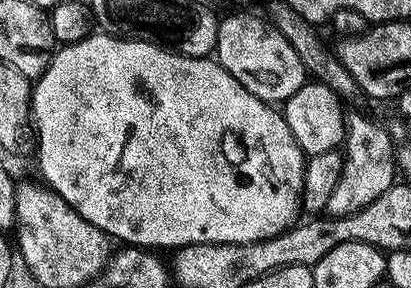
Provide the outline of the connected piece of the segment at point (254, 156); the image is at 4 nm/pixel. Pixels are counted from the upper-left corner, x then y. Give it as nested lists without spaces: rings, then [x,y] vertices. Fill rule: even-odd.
[[[93,32],[87,38],[61,45],[53,53],[52,63],[48,65],[41,78],[35,79],[32,88],[32,120],[35,129],[38,131],[38,154],[40,150],[41,174],[39,174],[39,177],[44,179],[52,190],[58,192],[62,196],[62,200],[66,200],[66,204],[70,204],[70,208],[74,208],[74,212],[78,212],[78,216],[90,220],[90,224],[94,224],[103,234],[107,234],[109,239],[116,241],[117,238],[120,244],[139,246],[141,248],[157,248],[156,246],[175,248],[198,244],[199,242],[257,242],[286,232],[290,227],[297,225],[298,219],[301,217],[299,214],[302,214],[306,155],[304,149],[300,146],[300,142],[294,138],[294,132],[290,130],[290,124],[286,124],[283,113],[273,103],[263,102],[261,98],[254,96],[249,90],[242,88],[242,84],[238,84],[238,80],[234,80],[234,76],[230,76],[230,72],[226,72],[226,68],[211,57],[191,58],[185,54],[177,54],[174,50],[167,50],[164,46],[155,46],[149,42],[135,42],[129,38],[116,38],[113,34]]]

